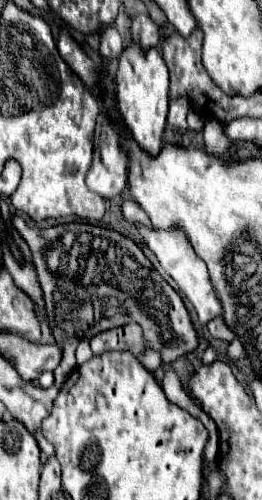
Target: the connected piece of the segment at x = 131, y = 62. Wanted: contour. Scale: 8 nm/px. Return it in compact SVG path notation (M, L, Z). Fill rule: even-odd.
M138 43L126 47L120 55L120 65L116 71L116 93L118 93L118 105L120 113L132 131L134 139L140 143L144 151L150 155L158 155L162 147L162 133L166 129L166 115L170 105L170 75L168 67L160 55L158 49L142 49Z

